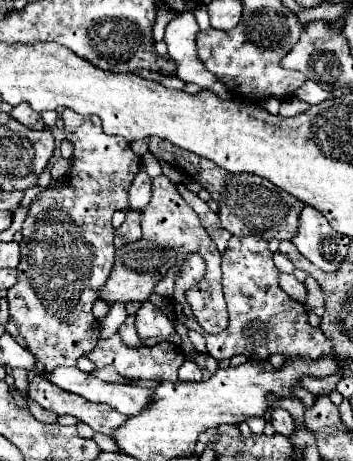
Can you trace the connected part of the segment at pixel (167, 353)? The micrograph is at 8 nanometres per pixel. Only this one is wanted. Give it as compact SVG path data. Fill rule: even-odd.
M113 335L109 339L99 339L97 347L93 351L89 351L87 357L95 363L95 367L107 367L107 365L115 367L121 377L127 377L127 379L155 379L155 381L177 381L177 369L185 361L185 355L181 353L181 349L175 343L161 341L153 347L131 349L131 347L121 343L119 335Z

